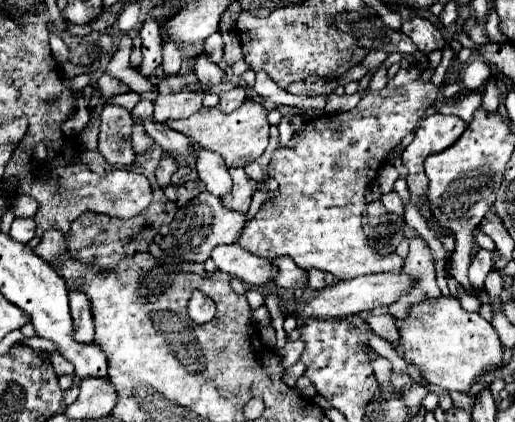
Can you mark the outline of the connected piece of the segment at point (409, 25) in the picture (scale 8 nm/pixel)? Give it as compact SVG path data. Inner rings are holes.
M412 18L412 20L404 20L402 24L402 32L406 36L412 38L412 42L418 46L418 50L428 56L434 50L442 50L446 40L440 34L440 30L426 18Z

